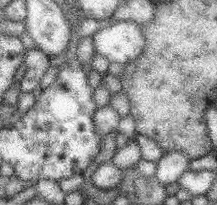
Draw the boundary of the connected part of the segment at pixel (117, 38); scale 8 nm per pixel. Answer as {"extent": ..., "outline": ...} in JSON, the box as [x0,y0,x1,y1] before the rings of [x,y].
{"extent":[94,21,148,64],"outline":[[[131,21],[116,22],[94,35],[97,53],[113,63],[129,64],[137,61],[148,47],[145,28]]]}

